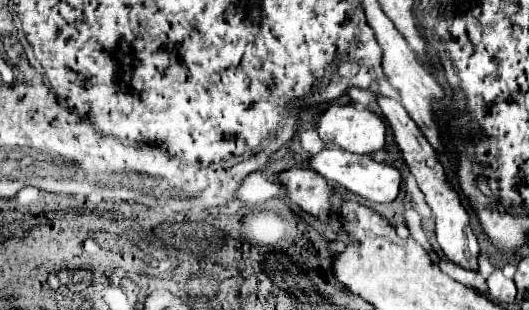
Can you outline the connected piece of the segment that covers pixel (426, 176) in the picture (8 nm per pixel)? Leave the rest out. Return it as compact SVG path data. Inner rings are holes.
M377 93L377 105L381 107L393 135L395 135L395 141L403 153L403 159L405 163L409 165L411 173L415 175L417 179L417 185L419 189L423 191L425 195L425 201L427 205L433 209L433 217L435 217L435 235L437 235L437 243L441 247L441 251L445 253L445 257L449 261L455 261L457 265L461 265L463 269L469 269L469 271L477 271L477 259L479 259L479 243L477 243L477 237L471 229L471 223L469 223L469 213L467 209L463 207L461 199L459 199L459 193L455 189L451 189L451 185L447 185L447 177L445 177L445 169L435 153L435 149L427 143L425 135L419 131L419 127L415 125L415 121L407 115L405 107L393 99L393 97L385 97L381 93Z

